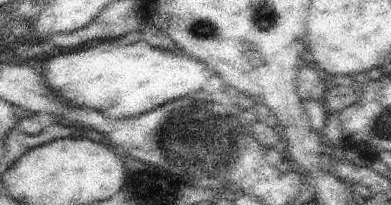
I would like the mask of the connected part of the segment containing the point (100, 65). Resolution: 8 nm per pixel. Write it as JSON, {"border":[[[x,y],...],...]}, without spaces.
{"border":[[[105,40],[80,47],[78,50],[64,51],[46,63],[42,73],[45,75],[47,85],[59,96],[75,105],[99,110],[108,118],[116,120],[140,116],[170,101],[206,91],[214,75],[212,69],[197,58],[185,52],[176,53],[156,48],[145,40],[138,41],[134,45],[126,45],[126,47],[120,47],[112,40]]]}

